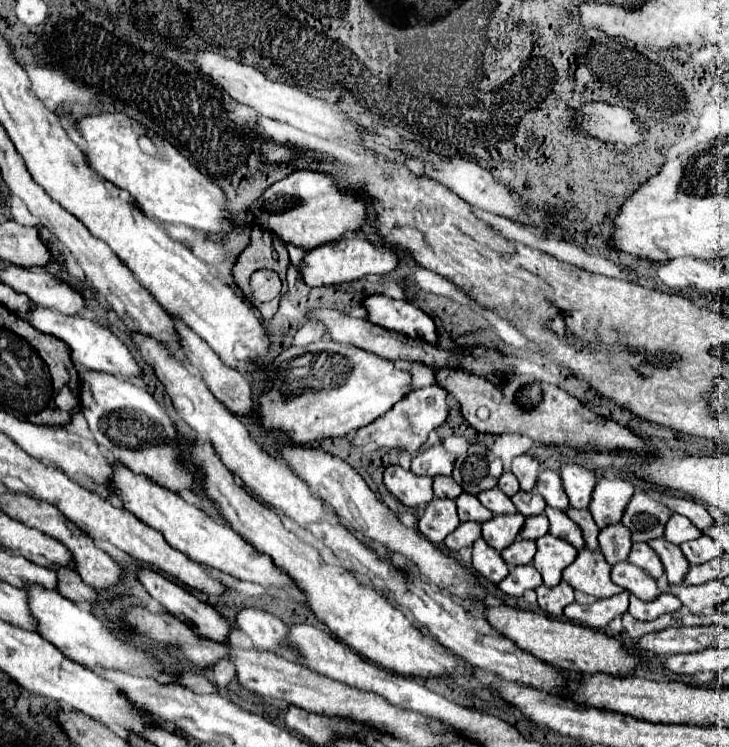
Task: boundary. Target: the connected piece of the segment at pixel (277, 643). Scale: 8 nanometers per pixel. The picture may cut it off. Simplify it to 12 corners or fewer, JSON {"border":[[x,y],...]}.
{"border":[[257,607],[237,613],[237,627],[257,649],[287,649],[287,627]]}

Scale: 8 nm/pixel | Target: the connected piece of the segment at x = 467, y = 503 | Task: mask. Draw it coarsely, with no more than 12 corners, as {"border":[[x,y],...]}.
{"border":[[461,493],[459,519],[485,523],[493,517],[477,497]]}

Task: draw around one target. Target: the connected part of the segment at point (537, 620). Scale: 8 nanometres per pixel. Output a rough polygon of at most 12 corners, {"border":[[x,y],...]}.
{"border":[[469,601],[503,637],[557,669],[623,677],[621,641],[533,611]]}

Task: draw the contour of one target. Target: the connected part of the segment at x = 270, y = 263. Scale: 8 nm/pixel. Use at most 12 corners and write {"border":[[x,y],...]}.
{"border":[[253,229],[237,257],[233,279],[251,297],[249,277],[257,269],[287,273],[285,243]]}

